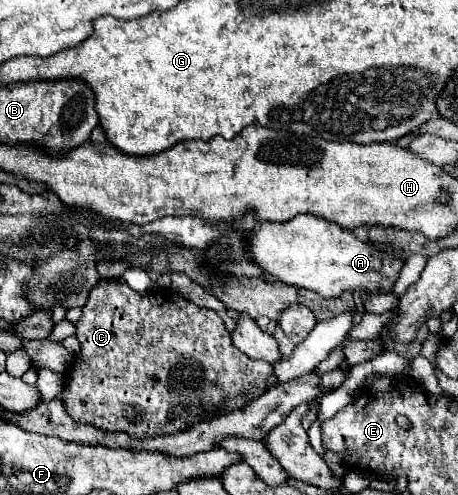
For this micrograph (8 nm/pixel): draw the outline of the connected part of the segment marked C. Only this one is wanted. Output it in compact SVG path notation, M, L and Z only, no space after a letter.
M104 279L90 291L82 317L74 325L80 353L68 373L68 391L64 381L62 403L72 419L106 433L128 433L132 439L174 435L188 429L196 415L214 413L226 399L256 399L278 383L272 365L252 361L232 345L232 337L216 311L198 307L172 289L142 295L130 289L124 279Z

